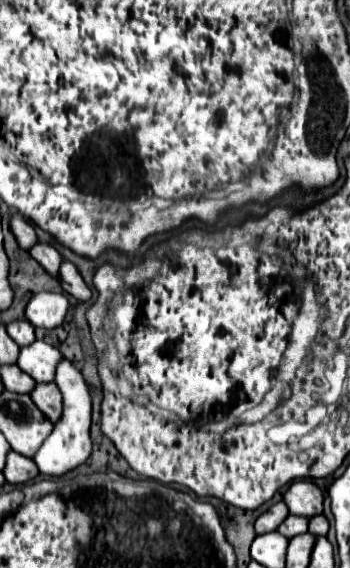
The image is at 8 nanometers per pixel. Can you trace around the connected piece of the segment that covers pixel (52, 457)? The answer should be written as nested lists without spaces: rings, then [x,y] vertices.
[[[64,359],[58,365],[56,385],[60,387],[62,397],[64,397],[64,413],[62,413],[62,419],[54,425],[52,435],[42,443],[42,447],[34,455],[34,461],[36,461],[38,469],[40,469],[40,473],[52,475],[52,477],[60,477],[60,475],[76,469],[92,453],[92,437],[90,437],[92,399],[90,399],[90,391],[88,391],[88,385],[86,385],[82,373],[68,359]]]

